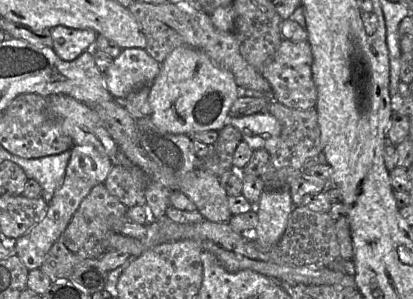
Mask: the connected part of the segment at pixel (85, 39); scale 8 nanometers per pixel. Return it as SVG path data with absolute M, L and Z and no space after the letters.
M56 26L51 29L52 49L64 61L73 61L83 52L94 49L97 33L93 29Z

